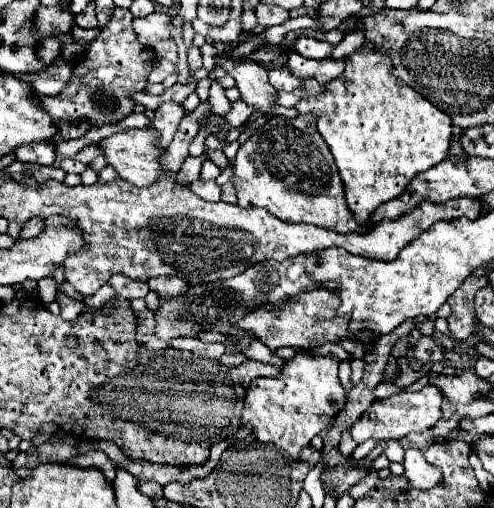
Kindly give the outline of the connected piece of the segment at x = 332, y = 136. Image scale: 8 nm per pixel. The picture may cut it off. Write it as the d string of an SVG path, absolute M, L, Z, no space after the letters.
M358 50L348 58L344 74L328 82L322 94L306 96L294 106L300 114L318 116L318 132L330 146L330 152L340 170L340 178L346 190L346 204L354 214L354 220L362 226L370 224L370 218L380 204L398 198L418 172L424 172L448 158L448 148L452 142L450 116L430 104L408 84L394 78L390 68L392 64L386 54Z

